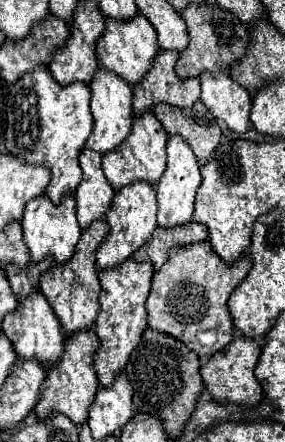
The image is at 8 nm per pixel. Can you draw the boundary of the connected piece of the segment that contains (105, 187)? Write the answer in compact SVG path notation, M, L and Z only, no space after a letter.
M87 148L79 154L79 164L83 170L83 180L75 190L77 200L77 220L81 228L87 228L93 220L105 218L105 212L111 206L111 198L115 190L101 170L101 154L91 152Z

